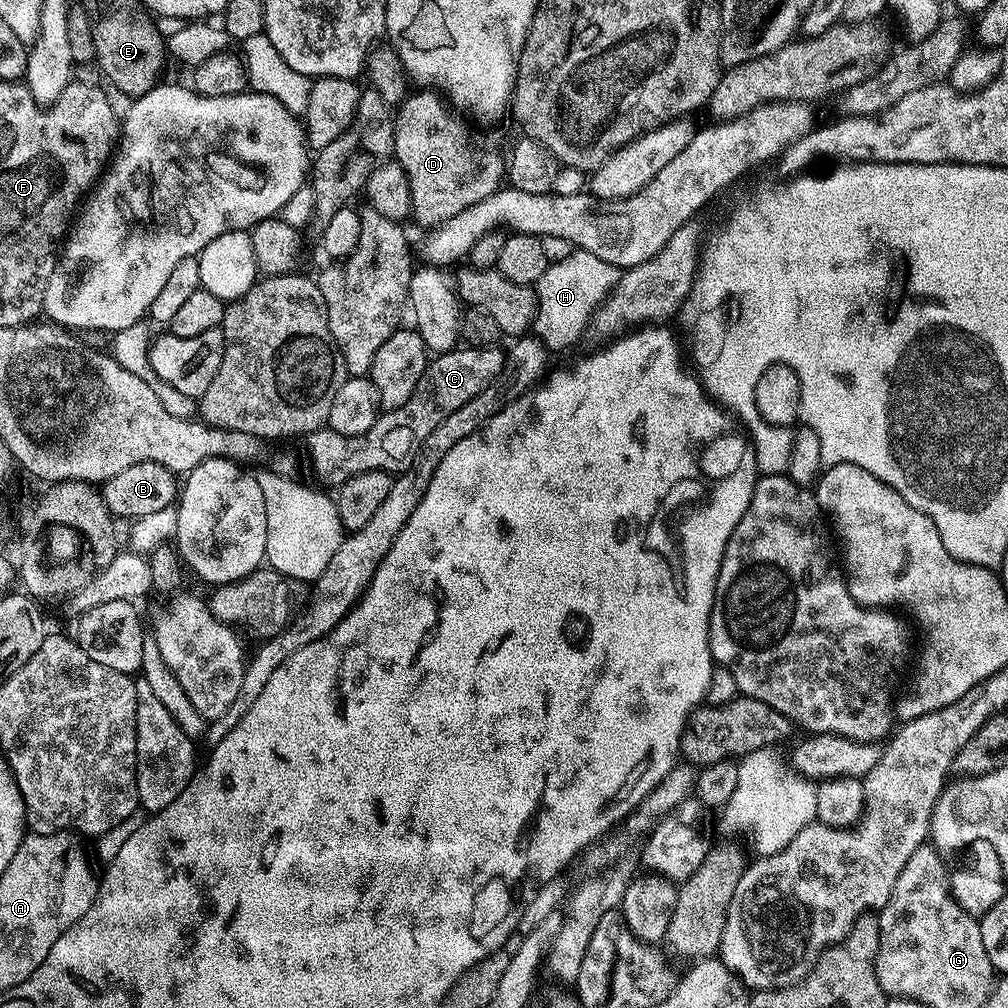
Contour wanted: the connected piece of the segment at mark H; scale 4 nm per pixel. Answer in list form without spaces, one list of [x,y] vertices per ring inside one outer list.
[[[577,248],[564,260],[549,263],[542,278],[534,285],[537,304],[532,330],[536,338],[552,352],[576,343],[587,328],[592,314],[599,311],[608,293],[619,283],[621,275],[621,269],[612,263]]]

